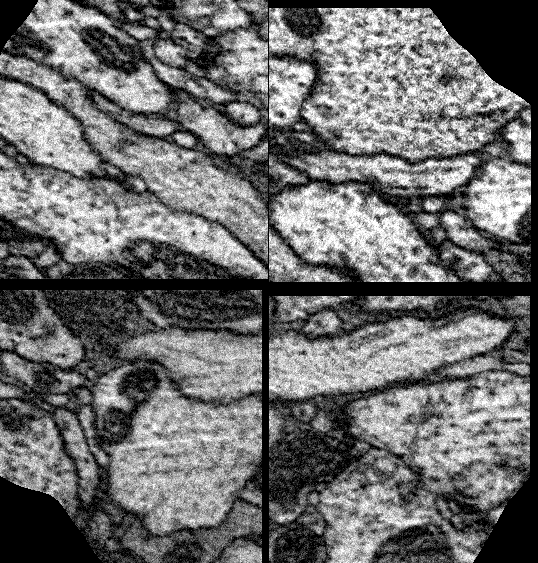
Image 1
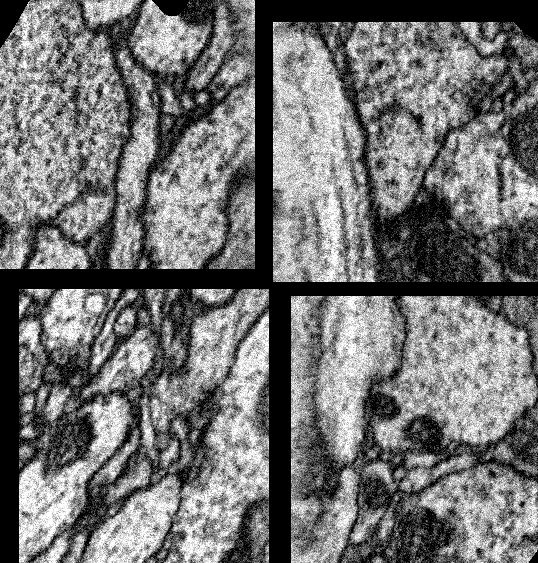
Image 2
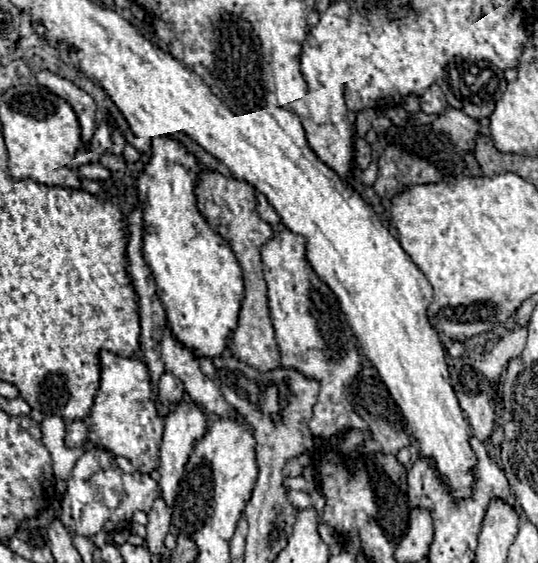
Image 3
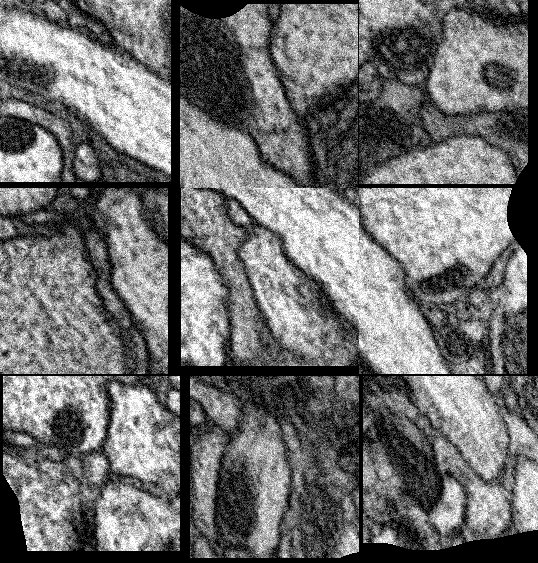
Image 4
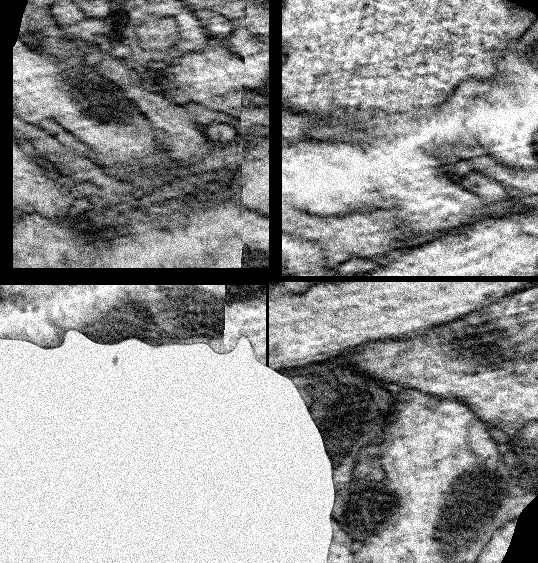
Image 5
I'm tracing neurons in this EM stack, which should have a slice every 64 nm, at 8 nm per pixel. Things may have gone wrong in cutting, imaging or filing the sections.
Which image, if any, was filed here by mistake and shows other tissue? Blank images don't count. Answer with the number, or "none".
none

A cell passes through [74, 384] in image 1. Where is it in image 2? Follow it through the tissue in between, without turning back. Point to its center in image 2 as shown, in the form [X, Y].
[378, 488]

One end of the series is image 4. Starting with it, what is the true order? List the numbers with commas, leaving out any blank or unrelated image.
4, 3, 5, 2, 1

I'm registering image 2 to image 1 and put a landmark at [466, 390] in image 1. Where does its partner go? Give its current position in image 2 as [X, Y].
[368, 87]

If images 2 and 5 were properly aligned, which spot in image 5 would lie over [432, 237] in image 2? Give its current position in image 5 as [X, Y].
[361, 408]

